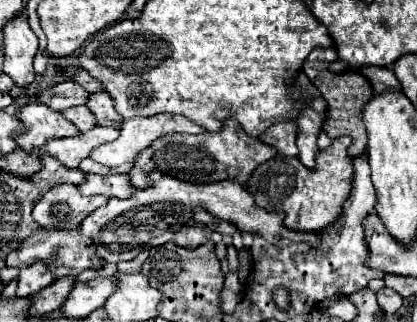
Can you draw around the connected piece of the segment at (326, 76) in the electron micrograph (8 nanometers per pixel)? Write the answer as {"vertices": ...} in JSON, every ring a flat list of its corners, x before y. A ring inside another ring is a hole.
{"vertices":[[309,60,303,64,303,72,309,76,309,80,315,84,315,88,321,92,321,96,329,104,329,118,325,122,325,134,331,140,337,136,351,136,353,144,349,148,349,154,351,154,351,158,361,156,367,150,367,132,361,122,361,112,363,112,363,106,369,100,369,96,373,96,373,88,371,88,369,80,359,72,335,74,327,68,321,68,319,62,309,62]]}

